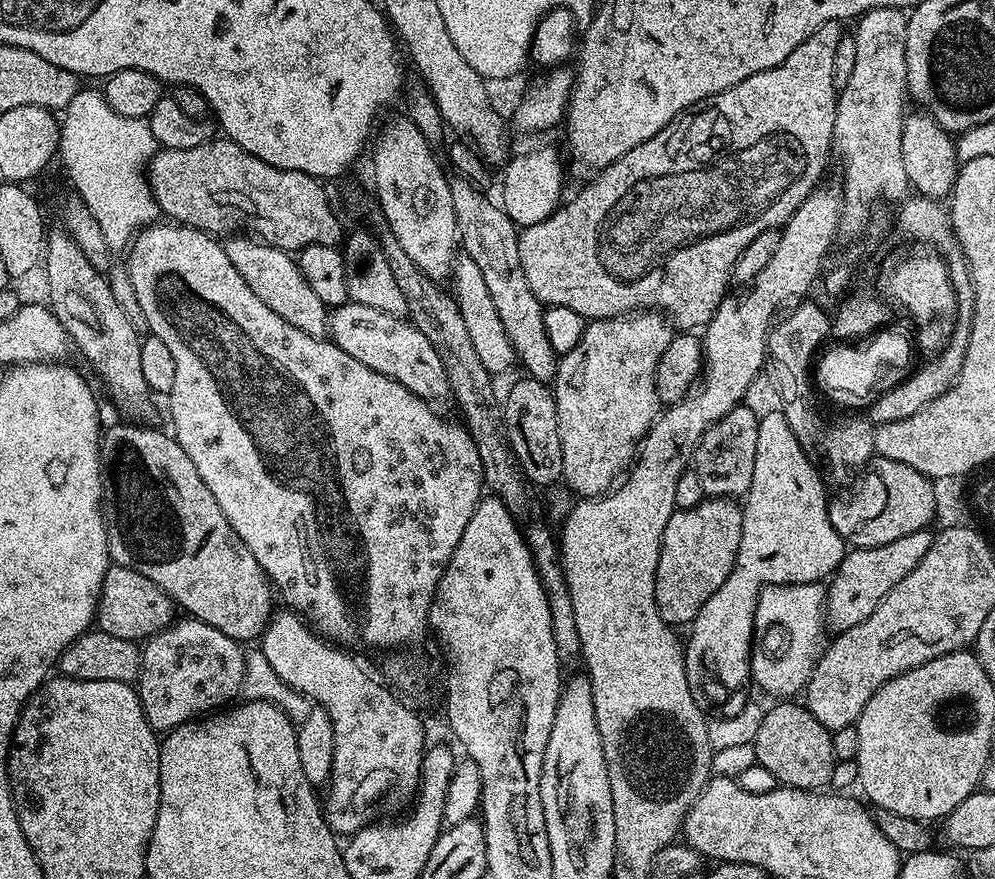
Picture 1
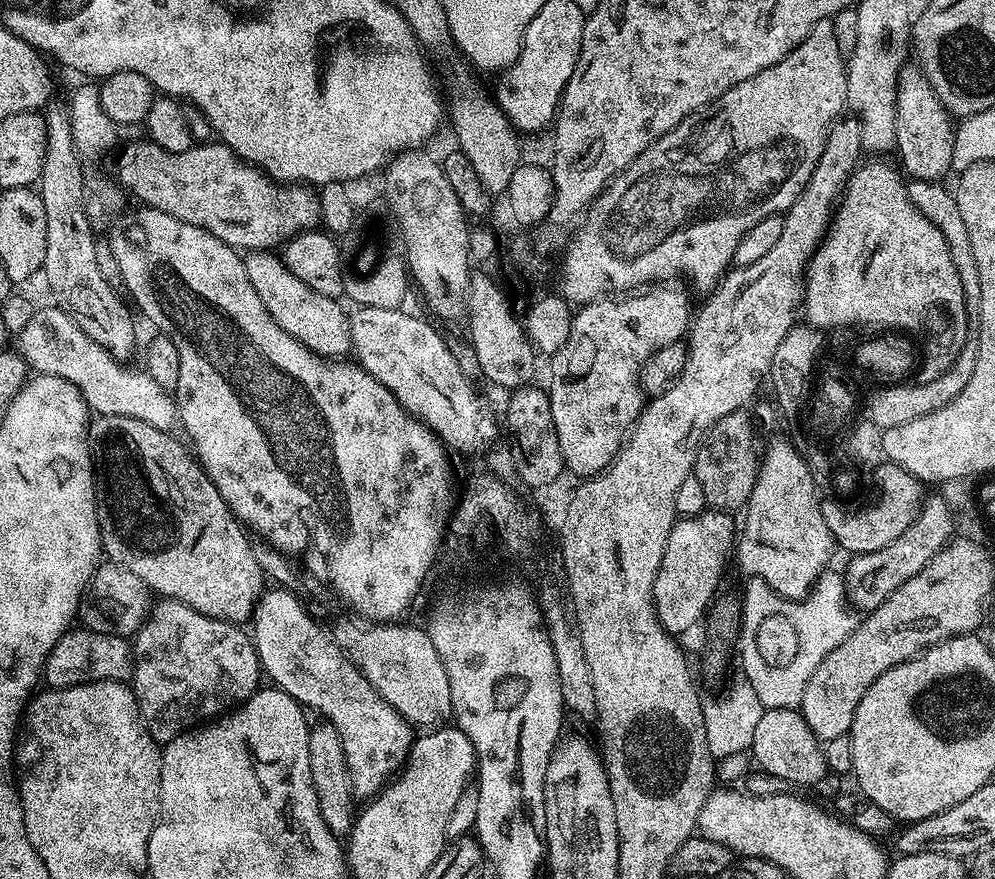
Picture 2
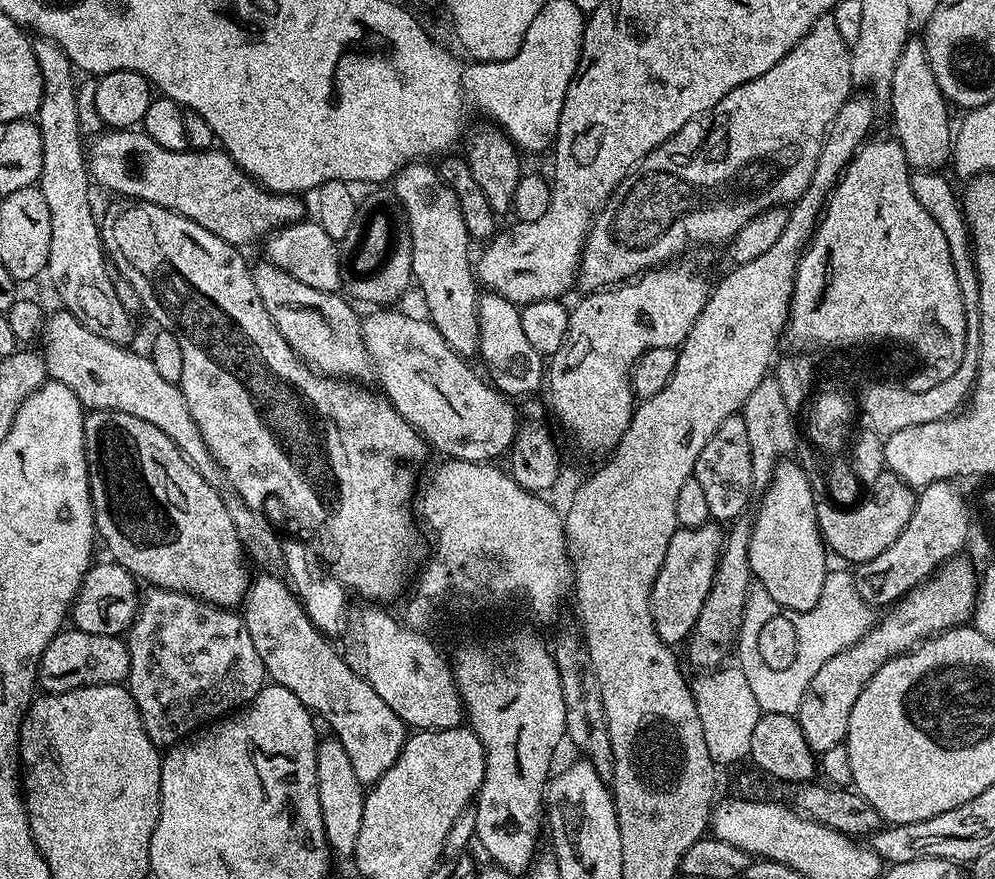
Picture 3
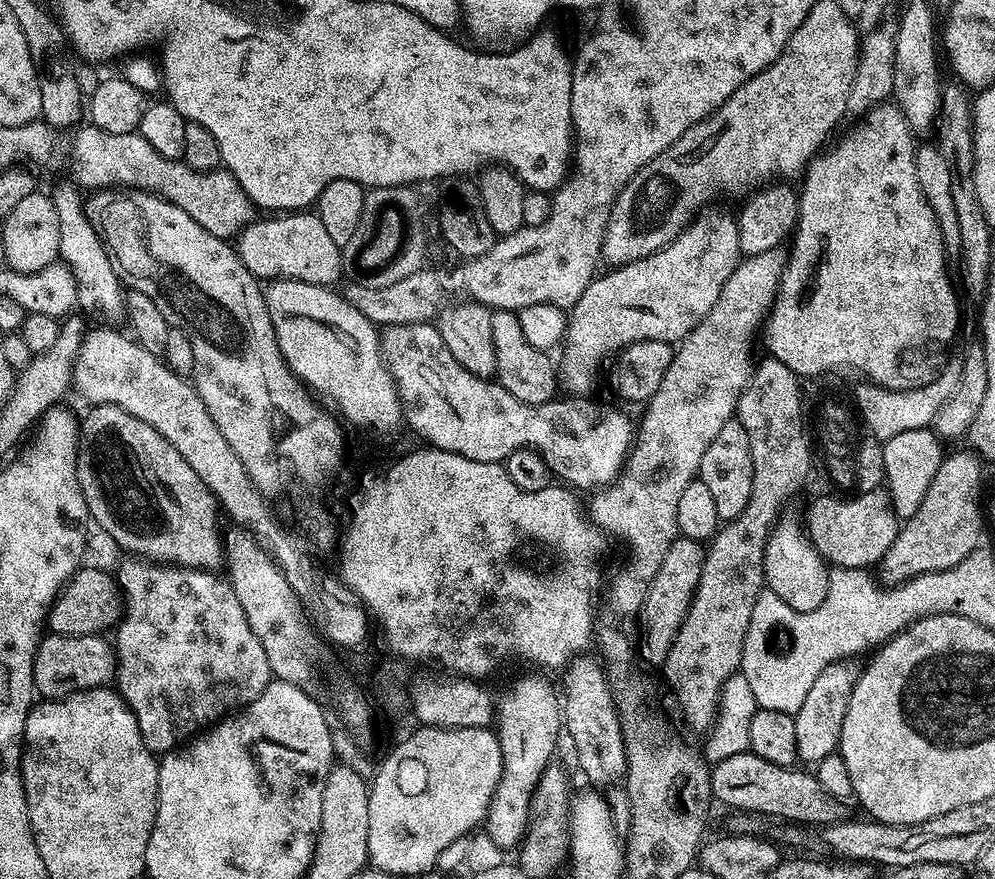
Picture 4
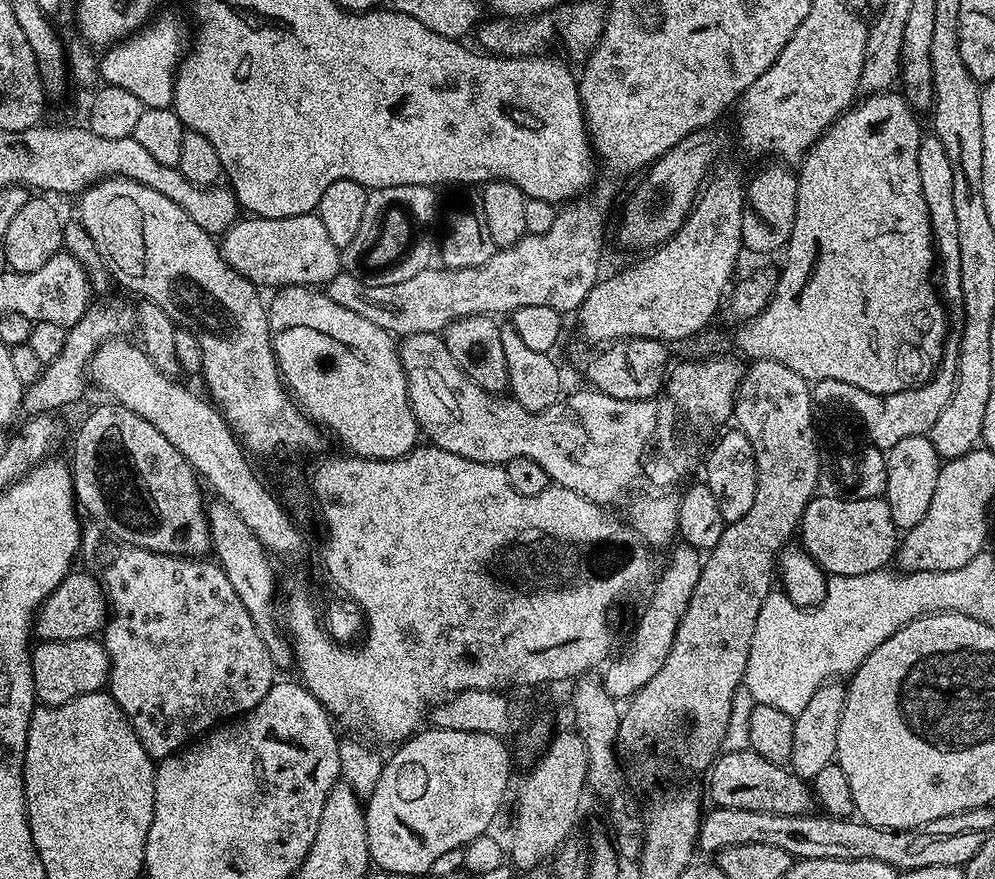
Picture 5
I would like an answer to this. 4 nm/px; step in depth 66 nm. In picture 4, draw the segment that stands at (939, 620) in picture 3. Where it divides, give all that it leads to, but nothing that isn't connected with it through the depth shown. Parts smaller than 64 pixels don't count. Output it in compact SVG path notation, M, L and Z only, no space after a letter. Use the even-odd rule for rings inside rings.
M841 662L826 666L826 670L822 670L822 674L818 674L818 678L814 678L814 686L810 686L810 691L806 693L806 702L802 702L802 706L796 711L794 722L794 734L796 735L796 754L801 761L805 760L805 765L815 766L819 760L826 758L826 754L837 751L840 746L840 735L842 734L842 722L846 718L846 710L850 706L850 694L856 685L858 668L855 663Z

